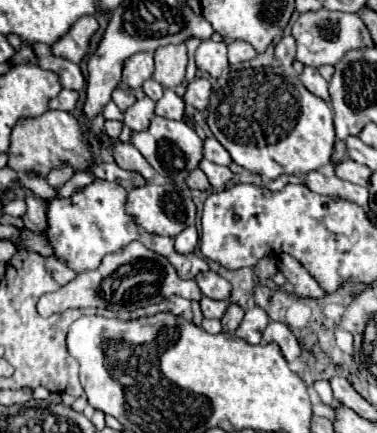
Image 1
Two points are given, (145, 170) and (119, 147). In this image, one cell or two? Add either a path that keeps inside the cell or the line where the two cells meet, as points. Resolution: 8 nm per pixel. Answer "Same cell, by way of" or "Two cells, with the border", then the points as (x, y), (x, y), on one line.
Same cell, by way of (135, 154)

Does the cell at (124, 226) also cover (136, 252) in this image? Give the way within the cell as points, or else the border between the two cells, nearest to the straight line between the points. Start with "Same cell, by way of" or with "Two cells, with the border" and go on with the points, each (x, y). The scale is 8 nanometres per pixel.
Two cells, with the border (77, 273), (97, 268), (104, 259), (104, 256), (119, 252), (124, 246), (138, 241), (142, 242), (152, 252), (167, 258), (181, 279), (194, 279)

